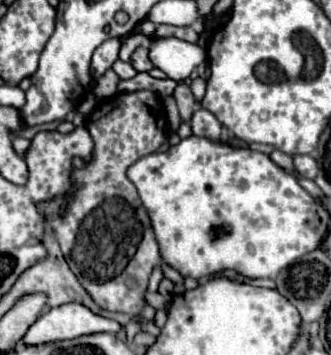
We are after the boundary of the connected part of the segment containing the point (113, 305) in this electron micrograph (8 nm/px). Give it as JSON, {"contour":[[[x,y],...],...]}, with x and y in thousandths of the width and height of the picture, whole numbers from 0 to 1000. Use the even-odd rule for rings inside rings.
{"contour":[[[456,254],[366,259],[305,282],[263,327],[263,366],[287,400],[287,445],[257,479],[239,479],[239,530],[221,541],[202,597],[184,608],[124,575],[148,608],[148,637],[178,659],[202,744],[239,783],[281,851],[329,879],[378,879],[420,890],[438,862],[444,789],[468,749],[486,749],[498,777],[523,794],[529,828],[559,823],[553,777],[486,732],[480,693],[462,665],[450,608],[414,552],[408,518],[384,513],[384,473],[420,445],[462,434],[505,394],[505,338],[492,282]],[[414,715],[414,744],[396,744]]]}

